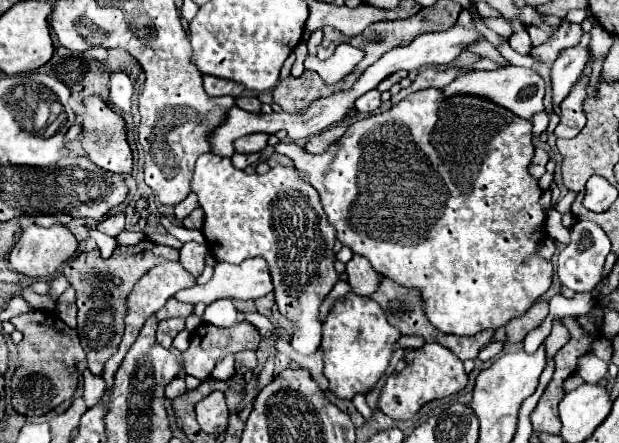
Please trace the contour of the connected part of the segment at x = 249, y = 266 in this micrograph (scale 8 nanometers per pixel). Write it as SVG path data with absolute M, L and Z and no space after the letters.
M254 257L254 259L246 259L240 265L230 265L230 263L218 263L214 267L214 277L204 283L204 285L194 285L190 289L184 289L180 293L176 293L176 299L182 303L206 303L210 305L216 299L258 299L262 295L268 295L272 291L272 277L270 277L270 269L268 263L262 257Z

